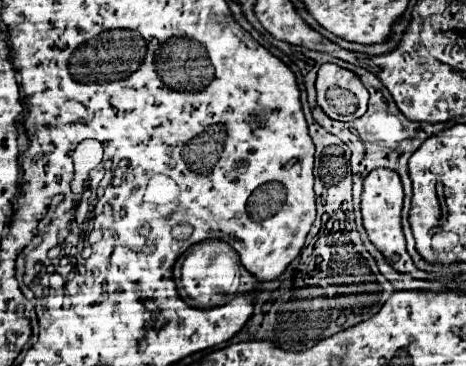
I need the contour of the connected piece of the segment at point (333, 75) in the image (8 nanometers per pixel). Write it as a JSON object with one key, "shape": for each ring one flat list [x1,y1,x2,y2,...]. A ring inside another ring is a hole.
{"shape":[[326,63,316,77,318,105,334,121,354,121,366,113,368,91,348,69]]}

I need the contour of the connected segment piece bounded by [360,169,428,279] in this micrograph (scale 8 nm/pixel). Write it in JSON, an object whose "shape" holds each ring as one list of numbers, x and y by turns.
{"shape":[[374,169,364,177,364,189,362,189,362,225,368,233,368,239,372,245,384,255,384,259,398,271,398,273,410,273,414,279,426,279,428,273,416,269,414,261,406,253,406,239,402,233,400,223,400,211,402,211,402,199,404,189,400,183,400,177,390,169]]}

